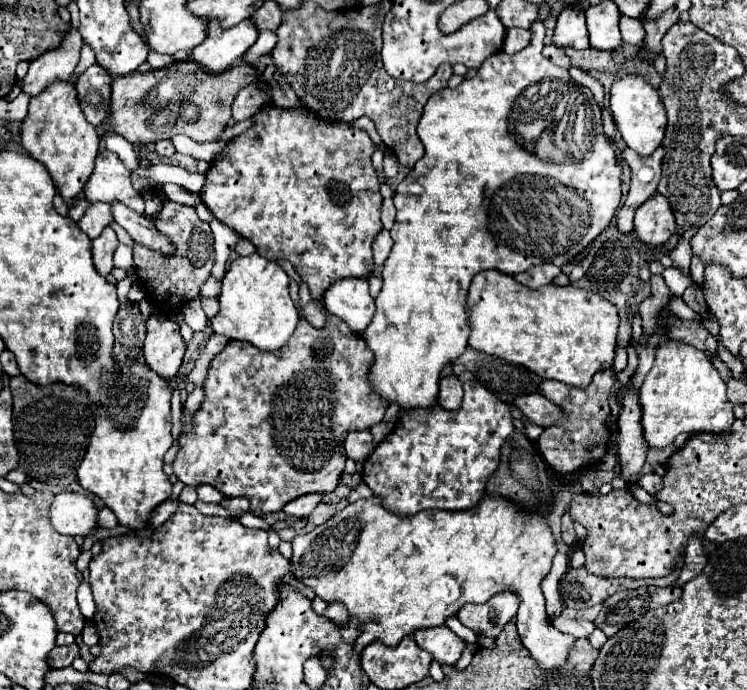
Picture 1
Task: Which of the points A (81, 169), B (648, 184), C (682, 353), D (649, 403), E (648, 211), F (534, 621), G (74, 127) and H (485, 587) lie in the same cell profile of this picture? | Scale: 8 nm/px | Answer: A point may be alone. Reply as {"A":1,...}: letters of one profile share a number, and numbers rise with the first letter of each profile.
{"A":1,"B":2,"C":3,"D":3,"E":4,"F":5,"G":1,"H":5}

